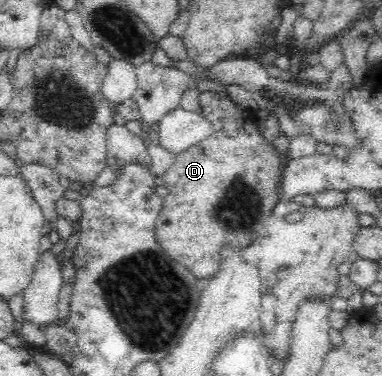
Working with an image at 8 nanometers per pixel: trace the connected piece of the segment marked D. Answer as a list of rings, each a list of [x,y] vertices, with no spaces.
[[[201,91],[198,97],[199,113],[212,123],[213,134],[176,154],[175,161],[166,171],[165,186],[170,194],[163,199],[155,238],[167,254],[185,265],[196,278],[210,278],[219,271],[222,245],[239,245],[243,249],[262,232],[271,209],[281,199],[279,187],[283,165],[259,131],[255,109],[237,106],[223,91]]]

